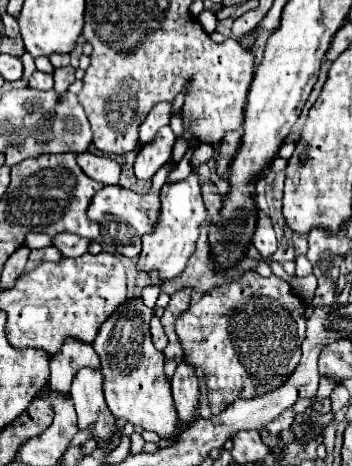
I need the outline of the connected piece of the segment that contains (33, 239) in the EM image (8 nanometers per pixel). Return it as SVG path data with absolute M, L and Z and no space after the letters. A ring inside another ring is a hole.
M29 233L25 237L25 245L29 249L41 249L41 247L47 247L51 245L51 237L49 235L39 235L39 233Z

